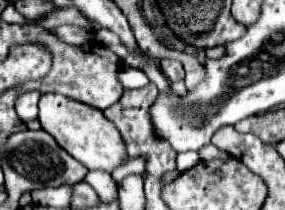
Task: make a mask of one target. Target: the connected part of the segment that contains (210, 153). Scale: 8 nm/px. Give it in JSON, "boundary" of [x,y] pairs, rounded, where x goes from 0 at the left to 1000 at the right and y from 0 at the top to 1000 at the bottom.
{"boundary":[[[730,690],[730,700],[716,700],[709,719],[702,719],[702,748],[709,748],[709,767],[751,767],[751,757],[800,757],[800,738],[793,729],[779,729],[772,710],[758,710],[751,690]]]}

